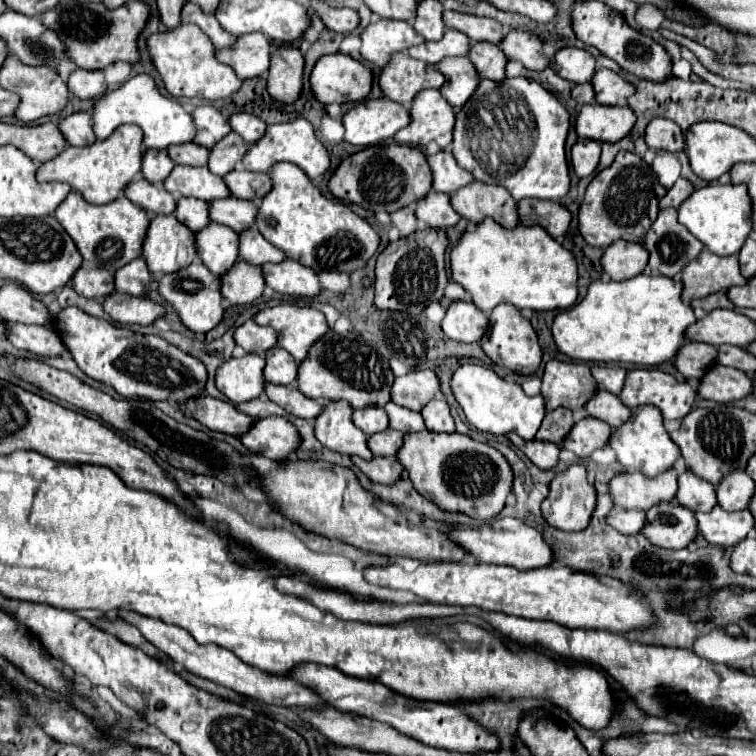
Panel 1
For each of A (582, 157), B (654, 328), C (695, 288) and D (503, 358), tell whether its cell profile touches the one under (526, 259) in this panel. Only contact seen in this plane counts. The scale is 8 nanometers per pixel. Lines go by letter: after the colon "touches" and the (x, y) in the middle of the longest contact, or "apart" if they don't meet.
A: apart
B: touches (570, 307)
C: apart
D: touches (504, 303)

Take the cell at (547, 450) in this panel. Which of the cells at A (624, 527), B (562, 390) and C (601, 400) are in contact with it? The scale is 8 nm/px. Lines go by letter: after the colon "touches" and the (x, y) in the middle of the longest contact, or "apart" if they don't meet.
A: apart
B: apart
C: apart

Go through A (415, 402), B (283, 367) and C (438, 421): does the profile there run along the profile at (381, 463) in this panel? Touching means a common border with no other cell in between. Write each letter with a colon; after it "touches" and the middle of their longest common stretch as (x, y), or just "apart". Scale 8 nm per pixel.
A: apart
B: apart
C: apart

